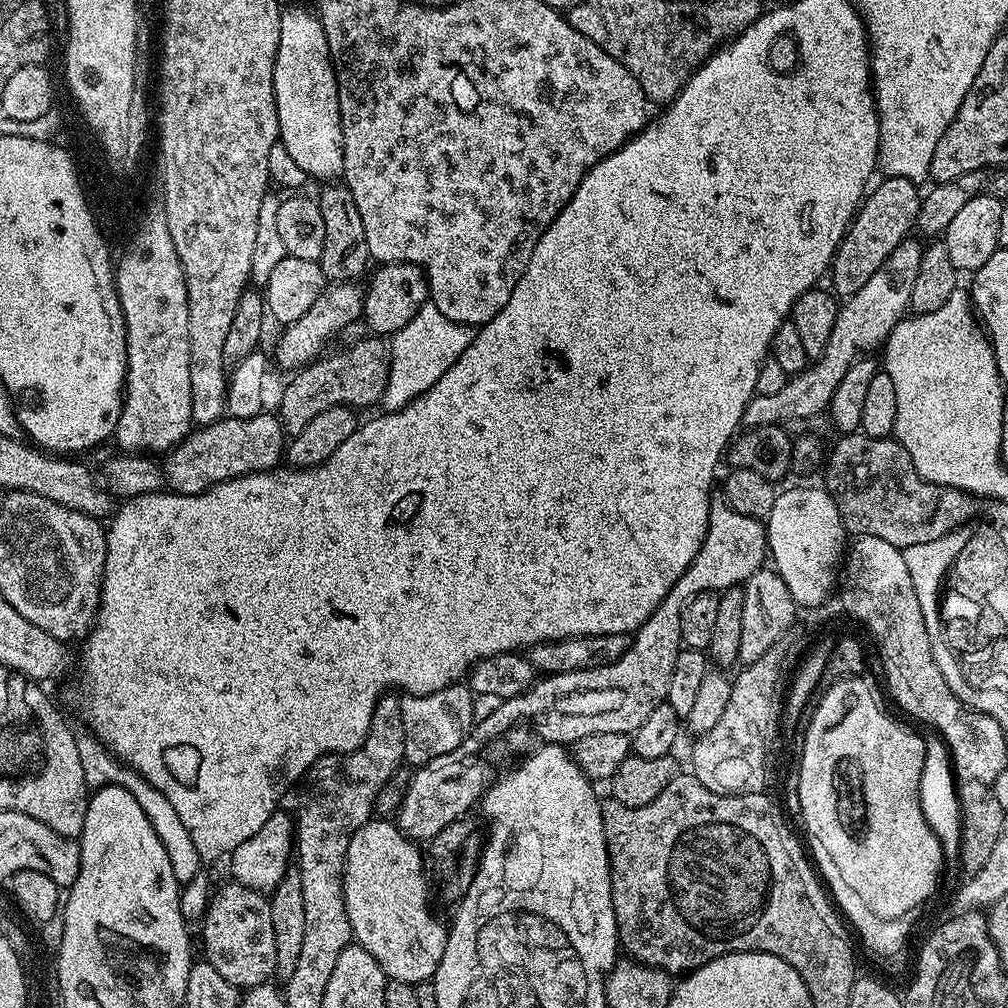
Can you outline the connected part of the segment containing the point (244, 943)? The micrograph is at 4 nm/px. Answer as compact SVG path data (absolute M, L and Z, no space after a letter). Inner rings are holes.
M228 882L225 888L217 887L212 899L208 901L208 910L202 921L202 956L237 990L269 983L276 976L274 922L270 922L268 901L269 897L265 893L235 882Z

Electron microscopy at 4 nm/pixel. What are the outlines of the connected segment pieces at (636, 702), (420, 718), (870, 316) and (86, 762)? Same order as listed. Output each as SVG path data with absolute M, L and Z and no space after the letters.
M713 495L708 529L698 554L694 554L694 562L690 562L688 569L674 582L648 621L636 629L628 649L612 664L573 672L553 672L537 679L522 694L502 700L489 717L479 721L479 730L481 728L488 736L500 736L517 726L518 721L527 722L544 744L561 746L571 746L578 738L586 738L586 734L635 733L642 722L650 718L652 711L668 699L674 658L678 658L682 647L680 611L685 604L699 592L719 594L726 588L743 585L750 574L765 567L768 555L765 525L757 517L738 514L727 507L723 495Z
M457 682L444 687L434 694L424 696L403 693L400 696L402 730L405 731L403 743L405 751L420 750L421 765L435 763L453 755L467 738L475 719L473 716L474 694L465 683Z
M915 238L904 240L892 251L890 258L886 258L886 262L878 266L878 271L871 276L870 282L866 282L866 286L862 286L858 294L847 297L839 305L834 330L830 330L830 342L826 342L826 350L822 350L818 359L811 361L808 367L789 375L786 386L782 386L778 394L759 397L759 423L783 425L784 420L808 420L827 409L828 403L834 398L834 390L838 390L838 382L842 382L852 363L871 353L868 352L871 348L879 349L887 341L897 322L905 319L923 253L922 244Z
M84 730L84 733L81 731L77 735L76 745L78 746L78 758L82 758L82 774L86 774L89 789L122 786L122 790L130 790L130 794L138 802L138 806L142 806L146 818L150 818L150 826L154 826L154 834L158 834L158 838L162 840L162 846L166 846L166 854L170 854L170 866L174 866L176 881L183 885L190 882L190 878L201 875L202 861L198 850L194 850L194 838L190 834L190 830L186 830L182 818L178 818L174 806L166 799L166 794L162 794L162 790L158 790L154 786L150 786L150 782L146 782L146 778L142 778L140 773L128 767L123 760L117 760L110 749L96 736L93 736L91 731Z

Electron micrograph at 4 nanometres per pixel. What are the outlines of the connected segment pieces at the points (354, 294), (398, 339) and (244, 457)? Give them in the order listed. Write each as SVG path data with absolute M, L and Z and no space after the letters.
M328 282L324 289L314 298L310 310L298 318L298 322L287 325L280 336L280 341L276 344L276 360L284 368L299 370L305 364L311 364L325 351L324 343L331 336L339 334L342 328L348 327L359 321L364 314L364 293L363 287L359 288L356 282Z
M430 302L422 305L418 314L414 314L402 330L393 332L390 337L390 370L379 407L384 412L396 412L414 398L423 396L434 382L438 382L438 378L442 378L442 374L446 374L446 370L450 370L450 366L454 366L454 362L458 362L462 350L470 346L473 335L473 325L459 324L446 318L446 314Z
M263 410L256 417L236 420L230 415L225 415L213 424L196 426L184 440L178 442L166 452L162 460L162 471L165 485L171 491L181 492L183 496L197 496L215 484L221 484L227 480L233 480L239 476L249 476L255 472L267 472L281 463L286 452L286 433L280 425L279 415L272 416L268 410Z

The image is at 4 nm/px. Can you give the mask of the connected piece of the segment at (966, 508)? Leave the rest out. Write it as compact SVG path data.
M861 432L839 437L838 444L829 451L824 471L828 491L838 508L847 533L852 536L872 536L901 550L914 544L930 542L973 519L971 501L974 496L956 488L944 488L922 479L916 472L913 459L899 440L893 437L868 436Z

